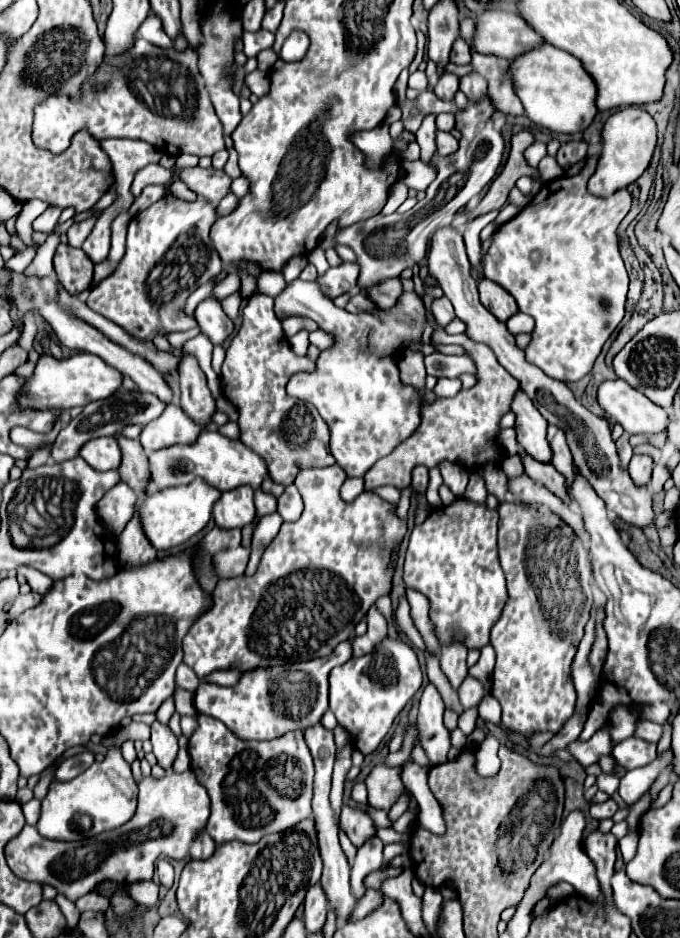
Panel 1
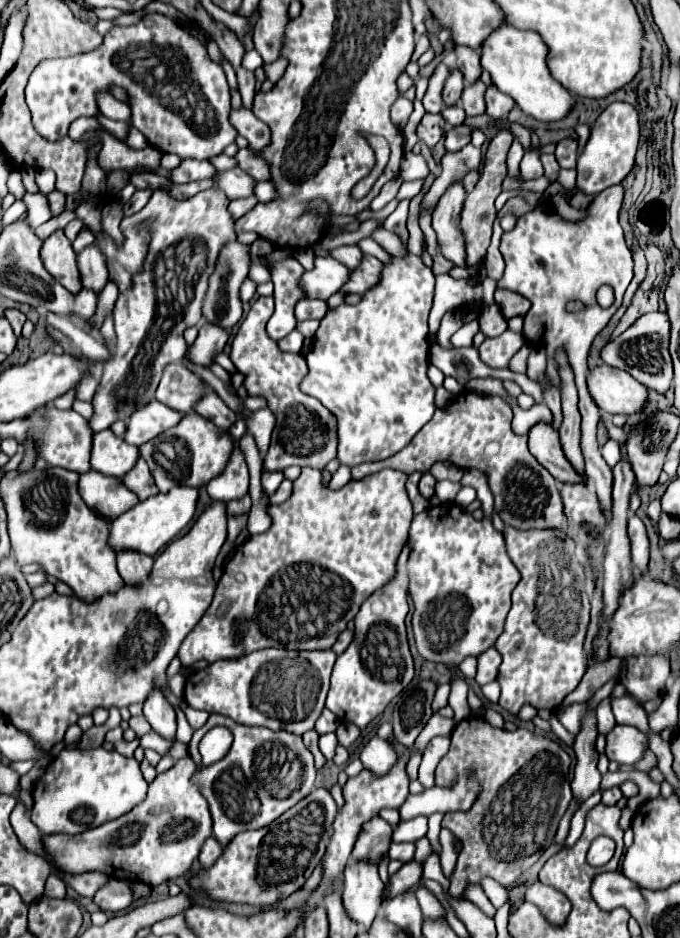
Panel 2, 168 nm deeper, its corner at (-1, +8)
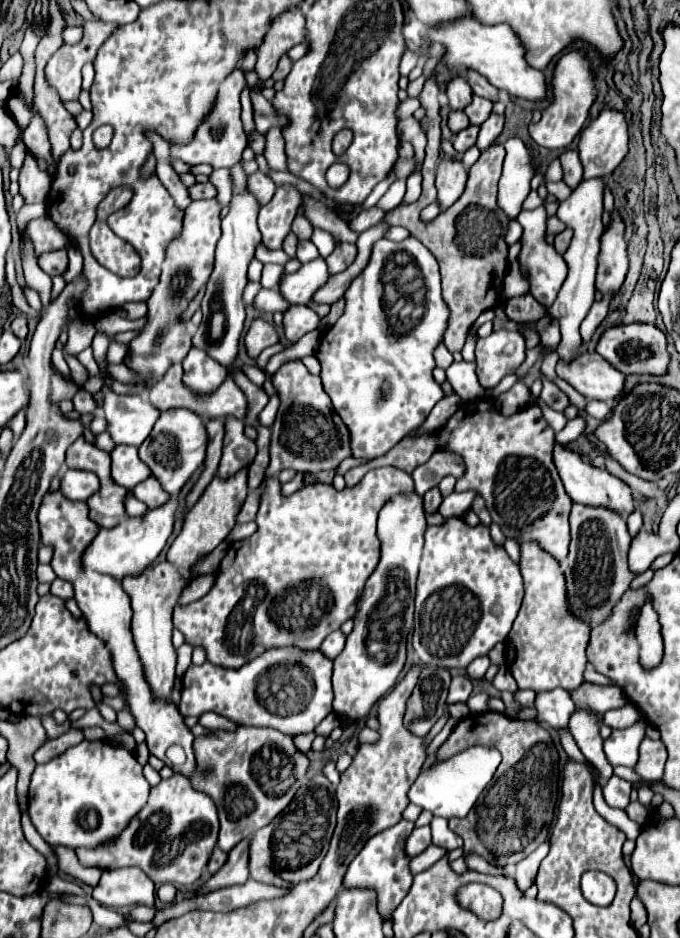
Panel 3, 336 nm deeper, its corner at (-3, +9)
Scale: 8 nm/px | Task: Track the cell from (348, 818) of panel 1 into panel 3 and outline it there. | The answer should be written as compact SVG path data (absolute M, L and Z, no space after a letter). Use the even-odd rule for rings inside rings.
M400 820L392 828L386 828L384 832L372 836L364 844L360 854L352 860L352 864L348 866L348 872L344 876L344 886L348 886L348 888L376 888L378 910L380 910L382 918L388 918L392 914L392 910L396 910L396 906L404 900L404 896L408 894L408 890L412 886L412 874L408 870L410 858L404 854L404 842L406 842L408 834L412 832L412 828L414 828L412 822Z

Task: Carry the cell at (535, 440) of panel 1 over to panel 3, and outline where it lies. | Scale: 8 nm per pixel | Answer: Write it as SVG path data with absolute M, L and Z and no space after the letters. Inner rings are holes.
M560 442L554 444L552 458L554 458L554 464L558 468L558 474L562 478L562 484L566 488L568 496L574 502L592 504L592 506L608 506L608 508L612 508L612 510L616 510L620 514L630 514L634 510L634 500L632 500L630 488L620 478L612 476L608 470L602 470L602 468L594 468L594 466L584 464L576 452L568 450Z

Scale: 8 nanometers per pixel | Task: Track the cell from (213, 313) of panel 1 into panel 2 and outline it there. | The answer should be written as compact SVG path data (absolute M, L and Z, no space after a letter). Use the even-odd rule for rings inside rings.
M208 323L208 325L200 327L198 337L188 347L188 353L184 359L198 367L210 367L214 363L214 357L224 349L226 341L228 341L228 333L222 331L220 327L214 327Z

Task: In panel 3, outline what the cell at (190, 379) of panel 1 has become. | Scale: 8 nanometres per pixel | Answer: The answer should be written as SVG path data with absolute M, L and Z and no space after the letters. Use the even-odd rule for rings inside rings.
M212 418L206 422L206 430L208 430L208 456L206 456L206 462L204 462L204 472L198 480L198 484L192 488L192 492L188 494L188 504L192 506L198 496L202 494L202 490L210 484L210 480L214 478L214 472L216 472L216 466L220 462L220 454L222 454L222 442L224 442L224 420L222 418Z

